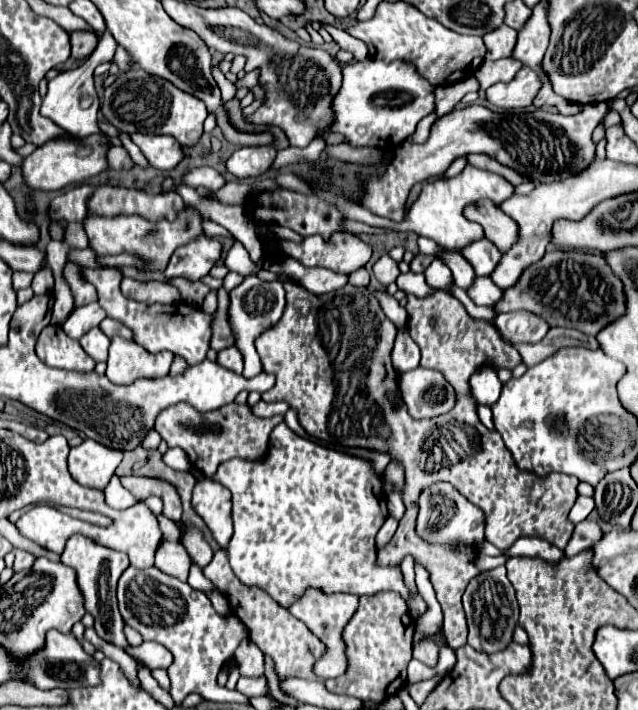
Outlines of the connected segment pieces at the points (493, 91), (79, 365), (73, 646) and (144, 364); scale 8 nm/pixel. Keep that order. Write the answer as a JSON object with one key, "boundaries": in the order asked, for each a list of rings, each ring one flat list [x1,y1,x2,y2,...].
{"boundaries":[[[522,68,510,82,496,82,486,90,486,100,498,108,517,110,532,104,540,88,538,76,530,68]],[[52,324,40,332,36,342,36,354,44,364,52,368,92,372,96,364,92,358,88,358,78,340,68,338,60,326]],[[48,630,46,646,38,654,30,654,26,676,22,676,22,682,30,682,32,686,42,688,42,690,48,690,48,688,96,686,100,682,98,674,100,674,98,662,94,662,94,658,88,656,82,650,80,642,72,634,62,634,58,630]],[[114,338,110,344,110,352,108,352,108,368,106,368,106,378,112,380,114,384,132,384,138,378,162,378,168,376,170,364,172,364,174,354,170,354,168,350,162,352,148,352,146,348,138,346,132,340,124,340,124,338]]]}

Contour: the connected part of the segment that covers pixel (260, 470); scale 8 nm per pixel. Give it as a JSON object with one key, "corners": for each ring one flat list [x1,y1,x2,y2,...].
{"corners":[[278,424,270,436,268,456,262,462,242,458,226,460,218,466,214,480,232,492,234,533,228,544,230,566,246,586,266,590,280,606,290,606,308,586,324,592,350,592,356,596,394,590,408,600,400,568,376,566,374,536,388,518,382,476,374,472,370,460,324,448,308,438,300,438,286,424]]}

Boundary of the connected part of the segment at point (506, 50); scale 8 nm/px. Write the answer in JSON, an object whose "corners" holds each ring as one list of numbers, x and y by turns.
{"corners":[[502,24,498,30,484,34,484,44,486,44,486,58,484,60,500,60,508,58,512,54,512,48,516,44,516,30,510,26]]}

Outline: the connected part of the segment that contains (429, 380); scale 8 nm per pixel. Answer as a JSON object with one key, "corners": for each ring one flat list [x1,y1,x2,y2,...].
{"corners":[[414,368,400,376,398,386,414,420,440,416,456,404,456,390,438,370]]}

